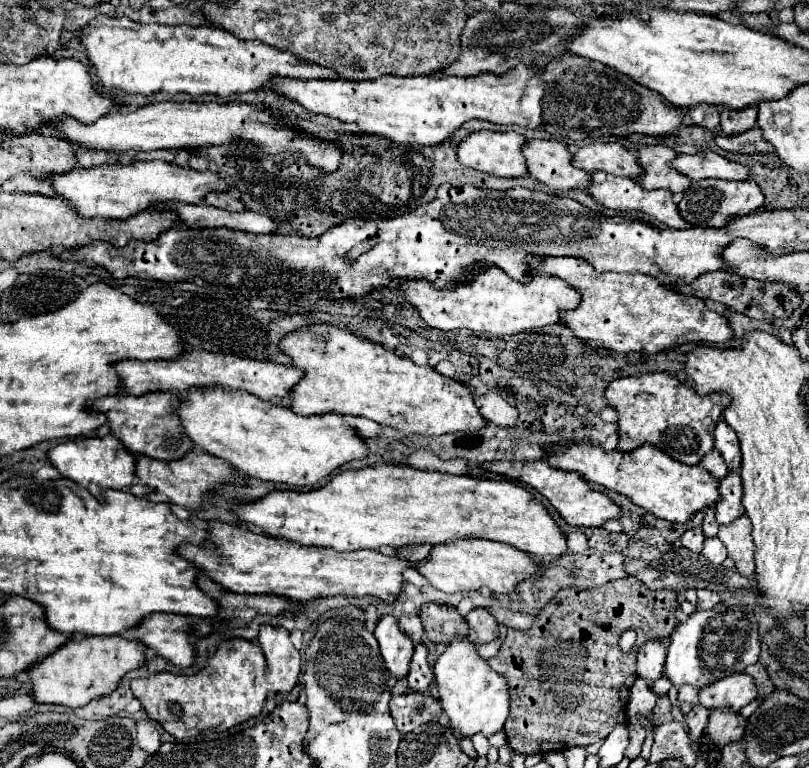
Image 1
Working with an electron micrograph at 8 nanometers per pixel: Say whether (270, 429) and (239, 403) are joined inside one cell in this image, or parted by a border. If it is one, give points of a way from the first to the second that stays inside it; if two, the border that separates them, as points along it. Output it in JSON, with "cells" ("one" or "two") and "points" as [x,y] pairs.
{"cells":"one","points":[[262,427]]}

